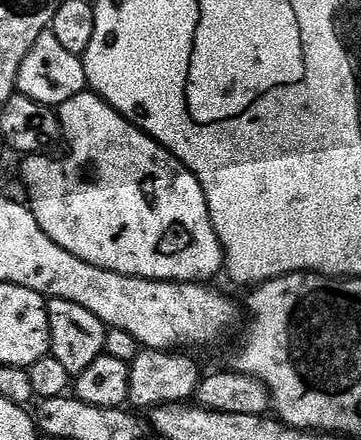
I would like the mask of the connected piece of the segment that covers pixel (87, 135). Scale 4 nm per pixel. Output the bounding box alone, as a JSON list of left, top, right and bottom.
[21,89,225,283]

